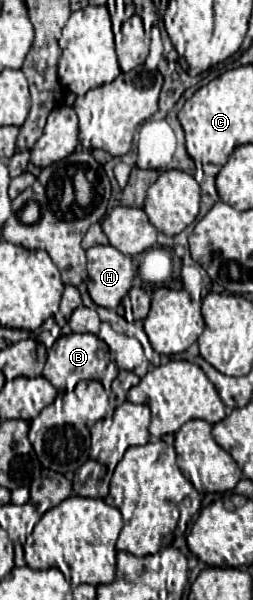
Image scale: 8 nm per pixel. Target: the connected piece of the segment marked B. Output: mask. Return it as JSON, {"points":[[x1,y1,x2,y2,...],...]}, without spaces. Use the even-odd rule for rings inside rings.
{"points":[[70,334,70,336,60,336,54,346,48,350,48,362,44,366,44,378,52,382,52,386,58,390,58,392,71,392,75,389,80,380,101,380,104,392,109,393,108,405,106,410,108,411,101,418,106,416,112,417,116,409,115,394,112,390,107,391,105,389,111,389,112,382,118,376,119,369,115,362,110,361,110,350,106,348,106,342,100,340,98,336,94,334]]}

